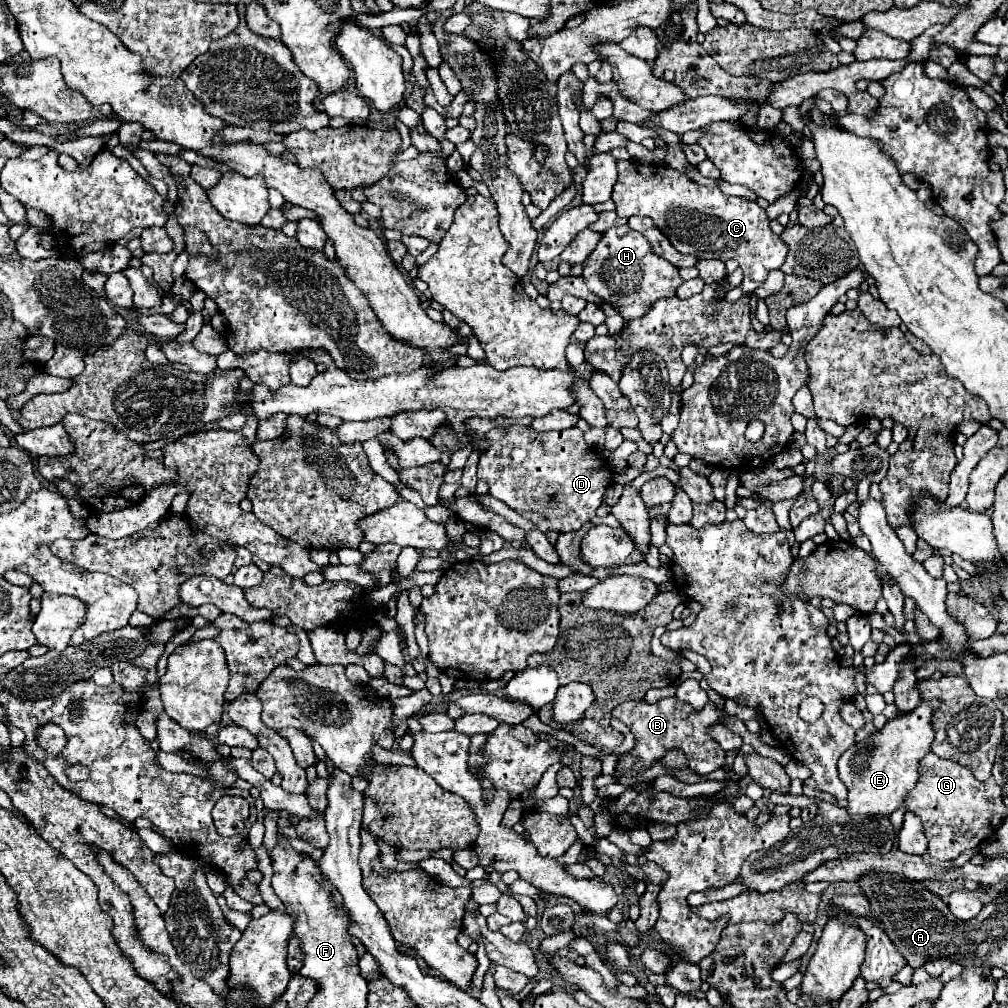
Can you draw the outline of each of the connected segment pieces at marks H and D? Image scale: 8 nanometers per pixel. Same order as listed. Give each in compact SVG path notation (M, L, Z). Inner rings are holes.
M627 224L613 226L601 236L593 254L583 262L583 280L595 296L609 302L625 320L641 318L655 300L675 296L677 288L683 284L677 268L653 254L649 240L627 228Z
M507 426L489 430L485 438L489 440L489 450L479 460L477 476L489 484L493 498L531 520L541 532L547 532L549 528L573 532L595 518L595 510L601 506L603 494L613 480L613 472L607 468L605 460L599 458L599 452L585 444L583 432L577 426L561 432L535 432L531 426Z

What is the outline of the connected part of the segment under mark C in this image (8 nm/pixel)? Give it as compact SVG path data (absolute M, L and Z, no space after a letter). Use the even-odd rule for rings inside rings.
M619 162L619 180L613 188L613 202L617 206L619 218L629 218L633 214L637 216L649 216L655 226L669 238L669 242L679 250L681 254L693 254L697 258L719 258L719 260L737 260L743 270L743 292L751 294L755 288L759 288L767 274L775 268L781 268L787 256L787 244L771 230L769 218L765 210L757 202L749 202L743 198L727 196L719 188L699 186L691 182L683 172L677 172L665 164L641 164L641 162Z

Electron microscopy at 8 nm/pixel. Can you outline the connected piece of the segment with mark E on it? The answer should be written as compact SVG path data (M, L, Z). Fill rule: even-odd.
M939 700L921 702L917 710L889 720L881 732L855 744L841 756L839 776L849 790L849 812L885 816L903 806L905 794L917 784L919 760L931 752L935 738L931 716L937 706Z

